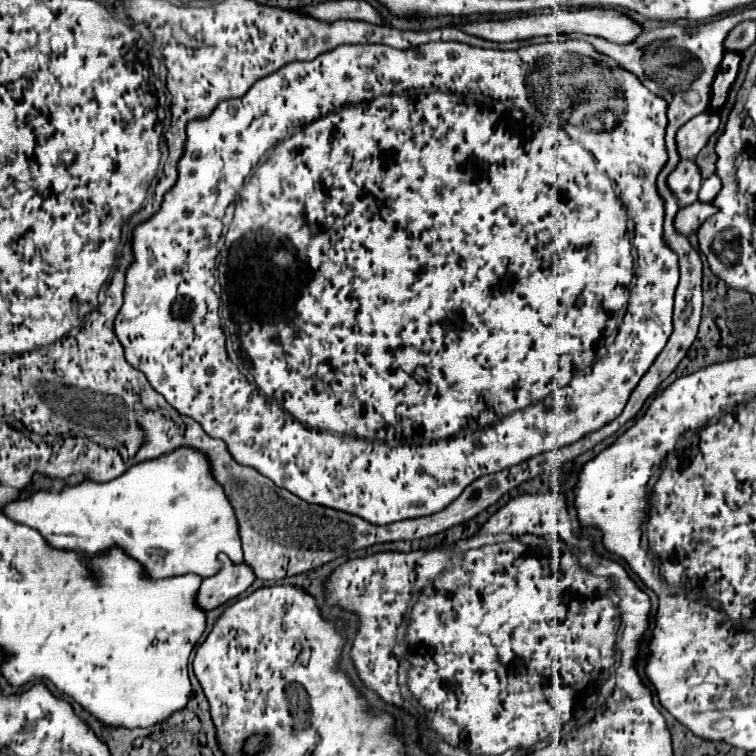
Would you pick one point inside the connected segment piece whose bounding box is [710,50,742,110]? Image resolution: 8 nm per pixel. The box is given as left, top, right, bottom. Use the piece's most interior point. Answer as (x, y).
(728, 71)

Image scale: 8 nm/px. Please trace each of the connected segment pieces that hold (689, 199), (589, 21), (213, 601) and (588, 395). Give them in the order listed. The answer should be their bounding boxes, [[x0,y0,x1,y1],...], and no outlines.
[[668,160,702,206],[456,8,642,44],[196,556,254,612],[114,40,680,526]]

